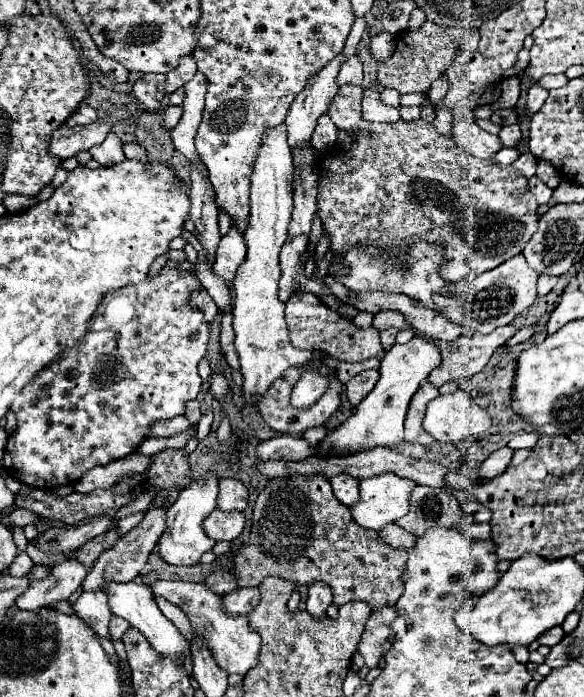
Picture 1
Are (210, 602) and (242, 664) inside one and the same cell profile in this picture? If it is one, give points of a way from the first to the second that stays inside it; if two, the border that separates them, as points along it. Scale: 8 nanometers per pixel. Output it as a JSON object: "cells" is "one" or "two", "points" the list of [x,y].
{"cells":"one","points":[[239,658]]}

